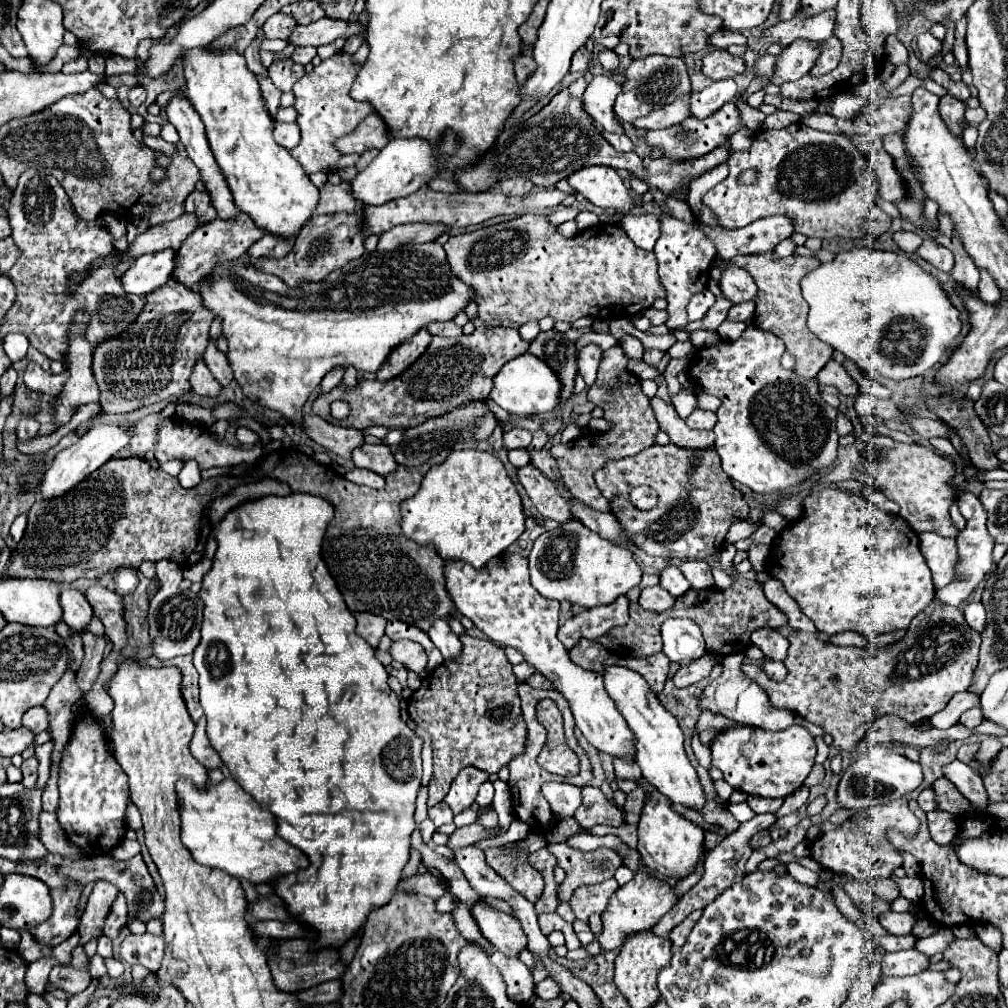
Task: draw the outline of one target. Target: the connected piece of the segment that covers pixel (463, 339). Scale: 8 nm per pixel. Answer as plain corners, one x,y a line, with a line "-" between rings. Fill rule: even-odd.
487,325
487,327
477,327
471,335
459,335
459,337
453,337
453,339
447,339
447,337
439,337
439,335
435,335
435,337
433,337
433,341
431,341
431,345
425,349
423,357
419,357
413,365
409,365
409,367
407,367
401,375
397,375
397,377
393,377
393,379
389,379
389,381
359,379
359,381
357,381
357,385
353,385
353,387
343,387
343,385
339,385
339,387
335,387
335,389
333,389
333,391
329,391
329,393
321,393
321,395
313,401
311,411
313,411
315,415
323,417
325,421
335,423
335,425
341,425
341,427
369,429
369,427
375,427
375,425
385,425
385,427
401,427
401,429
409,429
409,427
415,427
415,425
419,425
419,423
427,421
429,417
439,417
439,415
449,413
451,409
455,409
455,407
457,407
457,405
461,405
463,401
471,401
471,399
485,399
485,397
489,397
489,393
491,393
491,389
493,389
493,379
495,379
495,375
499,373
499,369
501,369
507,361
511,361
511,359
515,359
515,357
519,357
519,355
527,353
527,349
529,349
529,343
527,343
525,339
521,339
521,335
519,335
519,331
517,331
515,327
491,327
491,325
-
335,399
343,399
343,401
347,401
347,403
351,405
351,413
349,413
349,417
347,417
347,419
341,419
341,421
339,421
339,419
333,419
329,405
331,405
331,401
335,401

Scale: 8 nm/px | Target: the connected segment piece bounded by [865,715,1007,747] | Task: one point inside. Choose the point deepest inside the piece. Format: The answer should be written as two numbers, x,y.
889,729

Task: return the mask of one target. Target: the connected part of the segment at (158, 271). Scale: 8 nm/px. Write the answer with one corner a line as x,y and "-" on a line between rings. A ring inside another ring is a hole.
165,249
159,253
143,255
123,273
123,289
127,293
135,293
145,297
147,293
163,287
175,271
175,249

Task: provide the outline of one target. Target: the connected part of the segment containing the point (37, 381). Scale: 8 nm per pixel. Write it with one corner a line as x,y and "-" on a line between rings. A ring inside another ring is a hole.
29,363
27,365
27,371
25,371
25,385
29,389
35,389
39,393
45,393
49,395
51,399
59,397
59,389
63,389
63,381
67,381
67,371
55,375
55,373
49,373
49,371
43,371
37,363

